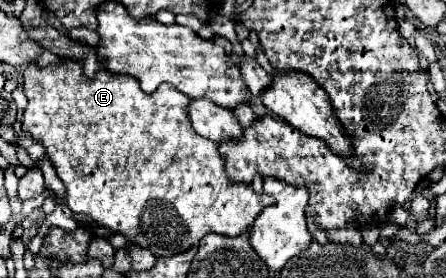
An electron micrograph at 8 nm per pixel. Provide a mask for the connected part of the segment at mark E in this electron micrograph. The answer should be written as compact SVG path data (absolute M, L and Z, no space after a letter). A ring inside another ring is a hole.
M69 59L69 61L63 61L59 65L47 65L47 67L35 67L35 63L27 65L25 71L23 71L23 91L29 99L29 105L23 113L23 129L31 133L31 137L41 143L45 149L47 149L47 155L51 157L51 163L59 175L59 179L63 181L65 189L67 189L67 205L71 211L75 213L85 213L89 217L93 217L95 221L103 223L109 231L113 233L121 233L125 237L129 237L133 243L153 251L157 257L171 257L171 255L177 255L177 253L183 253L187 251L189 247L195 247L201 237L205 237L207 233L219 233L219 235L227 235L227 237L237 237L241 233L247 233L251 231L253 227L253 221L255 217L263 211L263 199L261 195L257 195L253 191L253 187L249 183L239 183L239 181L233 181L227 173L225 173L225 159L221 157L219 153L219 145L215 145L213 141L209 139L203 139L201 135L195 133L191 121L189 121L189 115L187 115L187 107L191 103L191 99L183 93L179 93L175 87L171 85L161 85L157 87L155 93L147 95L141 91L139 83L127 75L111 75L109 71L105 69L99 69L93 77L87 77L83 73L83 63L81 61L75 61L75 59Z

